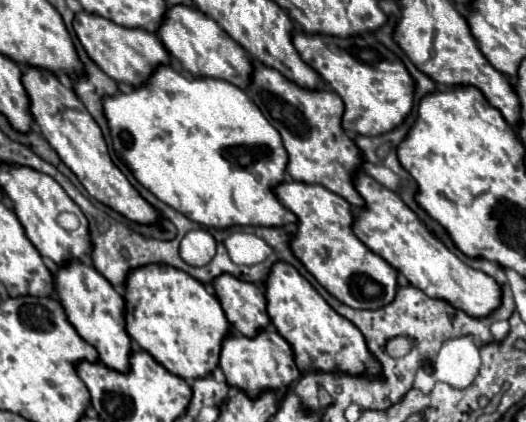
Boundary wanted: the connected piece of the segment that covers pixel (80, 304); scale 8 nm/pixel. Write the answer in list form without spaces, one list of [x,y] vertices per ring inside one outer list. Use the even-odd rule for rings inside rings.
[[[72,259],[56,269],[54,291],[66,311],[66,317],[70,319],[70,323],[74,323],[78,335],[98,351],[100,361],[114,371],[128,371],[128,355],[132,351],[132,339],[124,329],[122,295],[92,265],[78,259]]]

